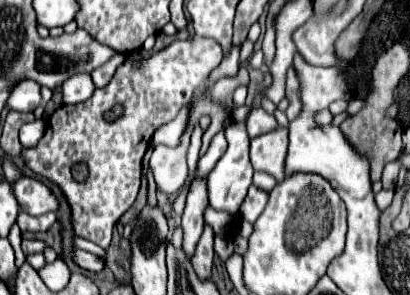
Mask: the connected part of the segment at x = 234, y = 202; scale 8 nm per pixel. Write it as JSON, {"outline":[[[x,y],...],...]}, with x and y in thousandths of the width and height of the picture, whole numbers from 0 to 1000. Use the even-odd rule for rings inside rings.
{"outline":[[[598,410],[559,417],[559,431],[549,431],[549,458],[554,458],[559,498],[554,498],[549,525],[529,546],[529,559],[520,566],[520,580],[505,600],[510,695],[520,708],[559,715],[578,742],[583,695],[588,695],[593,668],[602,661],[602,641],[612,627],[612,600],[617,600],[617,566],[607,553],[607,464],[602,464],[602,424],[598,424]]]}

